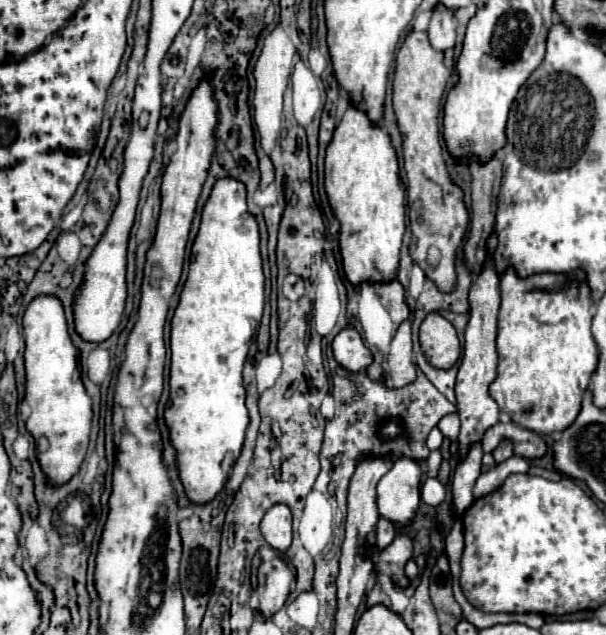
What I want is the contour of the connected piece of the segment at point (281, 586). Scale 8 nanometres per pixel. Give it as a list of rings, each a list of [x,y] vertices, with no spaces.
[[[279,556],[259,566],[259,586],[257,586],[259,612],[265,618],[271,618],[275,612],[283,608],[291,592],[291,580],[293,574]]]

